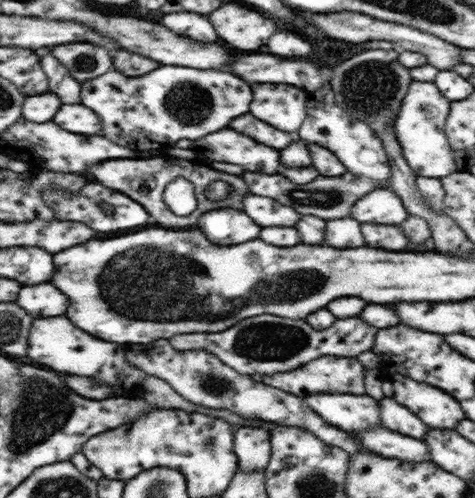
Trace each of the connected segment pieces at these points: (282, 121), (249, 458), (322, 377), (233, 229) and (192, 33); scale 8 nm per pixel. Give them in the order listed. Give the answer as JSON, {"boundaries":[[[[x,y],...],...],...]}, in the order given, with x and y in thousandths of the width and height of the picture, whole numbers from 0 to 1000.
{"boundaries":[[[[535,169],[535,221],[526,229],[585,261],[619,265],[644,241],[644,185],[602,169]]],[[[497,859],[493,869],[493,906],[499,912],[505,942],[514,948],[558,944],[568,924],[568,867],[560,859]]],[[[678,715],[661,721],[623,743],[585,747],[573,755],[547,755],[543,767],[560,767],[564,775],[585,775],[589,783],[611,783],[611,791],[766,791],[766,735],[749,719],[707,719],[707,715]]],[[[446,422],[421,440],[425,466],[440,486],[463,494],[509,490],[545,480],[549,454],[509,422]]],[[[362,24],[349,28],[341,36],[341,52],[358,52],[358,60],[375,60],[375,68],[408,76],[417,84],[459,84],[455,64],[442,48],[442,40],[434,40],[421,28],[408,24]]]]}

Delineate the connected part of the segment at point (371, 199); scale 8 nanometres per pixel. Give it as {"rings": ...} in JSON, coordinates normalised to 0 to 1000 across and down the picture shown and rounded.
{"rings":[[[783,382],[771,390],[771,398],[754,402],[754,414],[745,414],[745,430],[737,438],[754,446],[779,446],[779,450],[842,450],[851,446],[859,426],[846,414],[846,402],[825,382]]]}

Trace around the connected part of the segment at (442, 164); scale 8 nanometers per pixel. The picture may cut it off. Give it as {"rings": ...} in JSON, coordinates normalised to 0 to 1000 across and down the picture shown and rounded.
{"rings":[[[867,163],[851,191],[838,235],[834,235],[834,273],[844,289],[848,311],[878,353],[931,359],[964,345],[956,327],[956,303],[935,267],[939,237],[947,221],[947,199],[928,187],[909,165]]]}

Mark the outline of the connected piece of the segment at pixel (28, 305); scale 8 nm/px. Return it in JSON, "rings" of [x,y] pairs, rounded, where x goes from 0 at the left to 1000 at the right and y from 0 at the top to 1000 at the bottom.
{"rings":[[[80,570],[51,574],[38,590],[34,610],[69,637],[118,637],[139,631],[147,614],[147,596],[109,570]]]}

